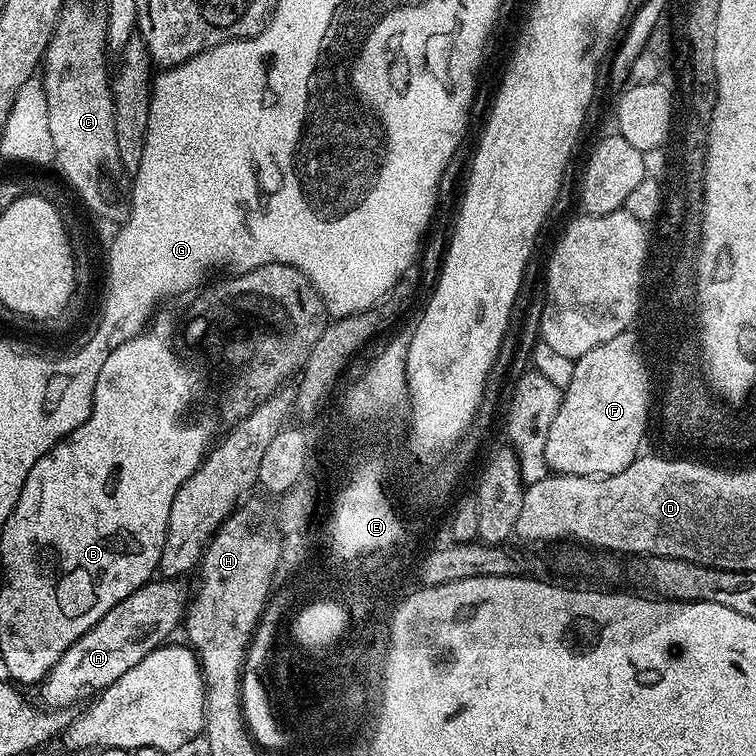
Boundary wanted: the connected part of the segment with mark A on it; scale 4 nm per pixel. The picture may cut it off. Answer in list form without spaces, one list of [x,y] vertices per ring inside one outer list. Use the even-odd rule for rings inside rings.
[[[156,578],[148,581],[138,590],[131,592],[118,606],[108,610],[82,638],[74,642],[62,657],[49,670],[38,686],[39,700],[45,707],[51,709],[71,707],[84,692],[103,691],[113,682],[117,681],[127,670],[136,666],[146,654],[161,647],[171,636],[176,628],[179,629],[187,613],[188,593],[180,588],[181,583],[175,579]]]

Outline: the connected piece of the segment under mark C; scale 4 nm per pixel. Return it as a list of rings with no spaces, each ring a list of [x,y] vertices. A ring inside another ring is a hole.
[[[72,2],[65,3],[64,7],[60,9],[60,17],[56,22],[56,29],[54,30],[48,48],[44,51],[44,59],[42,61],[42,83],[44,85],[44,107],[50,114],[50,129],[52,136],[55,137],[55,142],[59,147],[60,161],[62,164],[58,167],[58,172],[61,177],[69,185],[73,184],[74,187],[80,191],[78,193],[79,199],[84,199],[90,207],[96,212],[104,212],[112,204],[112,199],[115,198],[116,192],[112,189],[112,184],[108,181],[108,164],[113,166],[119,165],[120,159],[118,158],[118,142],[114,142],[114,122],[116,115],[112,109],[112,89],[110,87],[110,70],[104,65],[104,52],[108,48],[108,39],[106,38],[106,16],[103,11],[95,12],[92,8],[87,8],[84,4],[72,4]]]

